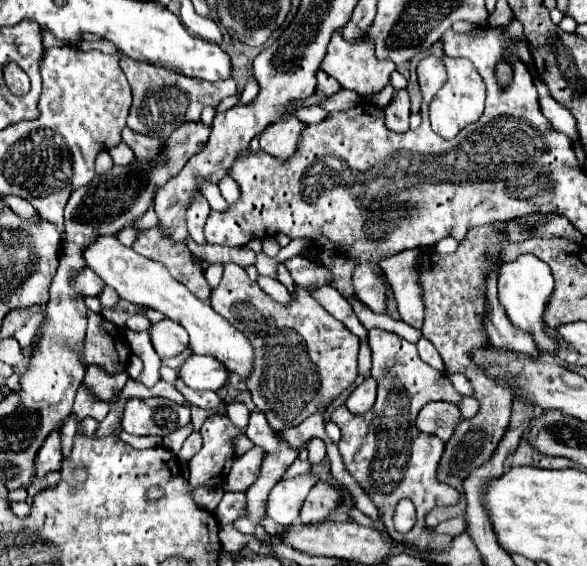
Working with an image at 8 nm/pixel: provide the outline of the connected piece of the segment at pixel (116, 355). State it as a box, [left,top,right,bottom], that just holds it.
[81,311,131,375]

